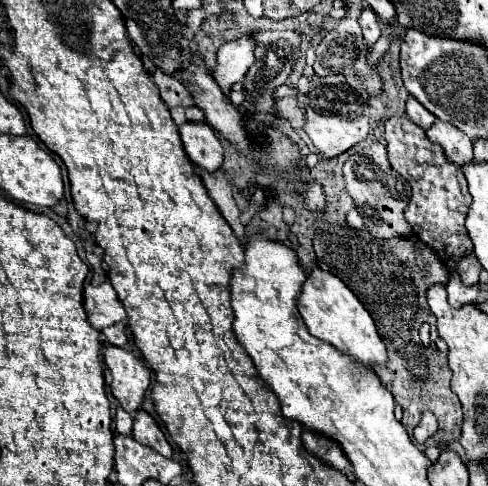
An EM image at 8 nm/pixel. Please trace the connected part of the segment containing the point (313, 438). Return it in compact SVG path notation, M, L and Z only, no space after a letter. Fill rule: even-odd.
M306 428L302 432L302 440L304 440L304 446L308 448L308 452L312 452L314 456L318 456L326 464L330 464L330 466L334 466L338 470L348 470L352 466L350 460L346 458L346 454L342 452L340 444L334 442L334 440L330 440L328 436L318 434L318 432Z

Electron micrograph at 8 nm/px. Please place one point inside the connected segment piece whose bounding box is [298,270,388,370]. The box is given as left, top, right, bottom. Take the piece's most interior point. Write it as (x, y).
(332, 313)

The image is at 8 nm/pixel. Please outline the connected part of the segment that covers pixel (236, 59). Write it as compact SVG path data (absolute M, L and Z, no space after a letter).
M244 34L240 38L230 40L224 46L220 46L218 64L212 72L214 72L214 78L218 80L220 88L226 94L230 94L230 86L234 82L240 82L246 78L250 66L256 60L254 48L256 48L254 34Z

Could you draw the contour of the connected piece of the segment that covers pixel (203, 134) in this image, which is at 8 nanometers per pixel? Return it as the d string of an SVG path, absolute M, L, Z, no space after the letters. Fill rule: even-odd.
M184 122L180 126L180 136L186 154L194 164L206 172L214 172L222 166L222 144L206 122Z

